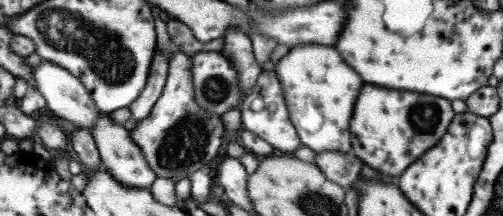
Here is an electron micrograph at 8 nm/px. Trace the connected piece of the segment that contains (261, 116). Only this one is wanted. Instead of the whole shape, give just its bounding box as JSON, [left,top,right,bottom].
[239,70,301,154]

